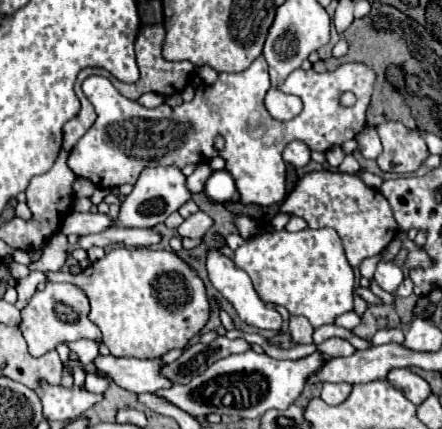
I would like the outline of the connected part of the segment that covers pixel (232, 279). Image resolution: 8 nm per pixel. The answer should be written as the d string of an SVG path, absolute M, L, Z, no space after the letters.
M211 248L205 254L205 264L207 264L211 284L235 306L235 310L237 310L237 314L239 314L239 318L243 322L247 322L247 324L251 324L255 328L269 328L269 330L275 330L275 332L281 330L283 318L273 308L267 308L263 304L263 300L257 296L257 292L255 292L255 288L251 284L251 278L241 268L237 268L229 256L221 254L219 248Z

